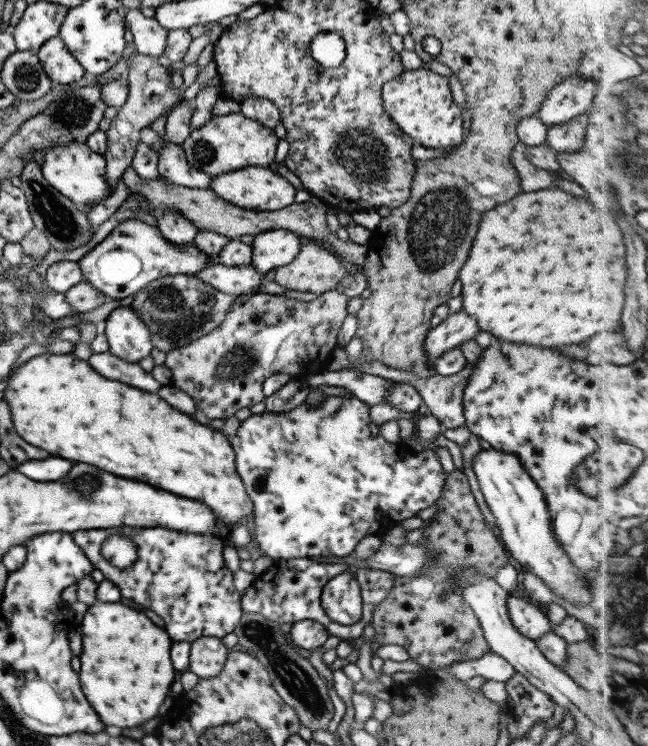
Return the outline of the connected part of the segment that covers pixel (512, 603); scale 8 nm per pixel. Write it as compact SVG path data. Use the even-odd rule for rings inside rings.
M509 595L506 600L507 614L515 630L536 641L550 630L549 620L541 610L541 606L524 597Z

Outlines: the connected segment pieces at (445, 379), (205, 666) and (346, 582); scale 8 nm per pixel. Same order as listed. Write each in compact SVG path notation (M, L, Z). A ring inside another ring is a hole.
M469 339L467 341L463 341L458 347L458 350L465 358L466 364L461 372L457 372L457 374L453 374L453 376L439 376L437 374L433 374L429 377L419 377L405 370L389 368L375 360L371 360L369 363L367 363L366 361L362 360L362 356L360 356L358 363L350 364L347 360L347 354L341 347L335 348L327 370L331 372L337 372L341 369L353 369L353 371L359 371L361 373L371 374L373 376L380 376L393 381L411 384L411 386L417 390L419 396L422 398L422 404L426 406L428 414L435 416L435 418L439 420L441 429L454 429L463 423L464 416L461 404L463 387L465 387L465 383L467 383L467 375L471 373L471 365L475 363L475 360L477 360L477 358L480 356L480 353L483 349L479 348L474 339Z
M202 636L190 644L189 666L186 670L199 679L211 678L221 670L229 649L220 639Z
M342 570L330 578L321 588L321 608L329 620L350 625L359 620L362 600L357 575Z

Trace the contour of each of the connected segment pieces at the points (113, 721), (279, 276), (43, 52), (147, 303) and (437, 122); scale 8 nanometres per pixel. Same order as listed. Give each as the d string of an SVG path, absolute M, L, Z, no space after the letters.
M95 604L85 612L81 624L81 670L78 672L83 696L87 698L89 706L97 712L103 726L117 726L117 728L131 728L139 726L143 720L151 720L157 714L157 708L163 704L169 686L173 682L175 670L169 662L169 638L167 634L157 628L147 616L141 612L123 606L123 604Z
M309 240L291 263L275 268L273 276L284 289L315 295L334 290L341 278L348 279L343 261L320 242Z
M59 37L45 40L36 50L35 55L53 84L67 85L83 76L83 66L73 58Z
M177 274L163 276L147 284L135 294L129 307L135 309L143 324L147 325L153 348L167 353L173 348L180 348L197 340L219 326L229 312L233 300L230 295L205 285L195 276Z
M425 66L403 71L381 87L383 109L415 144L435 148L441 152L460 145L463 141L462 110L453 103L447 78Z

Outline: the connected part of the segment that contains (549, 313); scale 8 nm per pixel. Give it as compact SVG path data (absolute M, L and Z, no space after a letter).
M541 189L541 192L529 191L520 192L515 198L510 198L507 202L494 206L493 210L485 212L481 216L477 234L473 238L473 244L469 248L469 256L463 262L459 270L459 282L461 282L461 302L463 302L463 312L475 320L475 324L483 330L489 332L495 338L515 342L515 344L531 344L531 346L565 346L565 344L577 344L581 340L591 338L597 332L615 332L621 330L621 314L625 306L625 284L627 284L627 266L625 266L625 244L623 244L623 232L615 222L615 216L607 210L595 210L585 198L575 198L571 194L565 194L561 190Z

